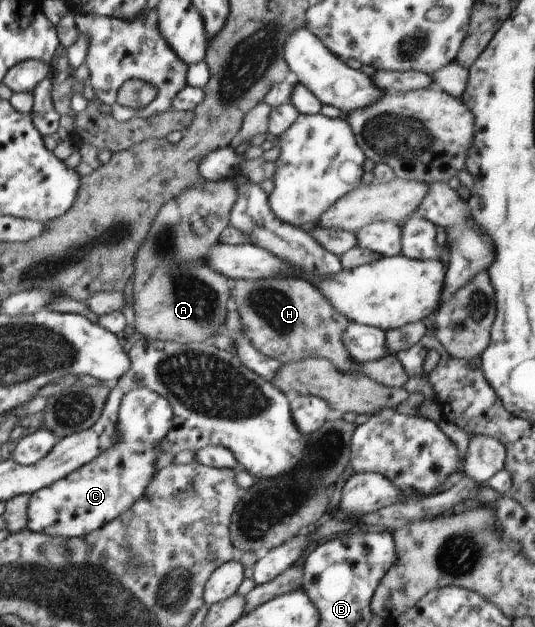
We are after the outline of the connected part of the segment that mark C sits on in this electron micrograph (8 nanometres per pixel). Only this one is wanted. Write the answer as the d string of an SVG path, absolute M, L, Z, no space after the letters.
M134 386L123 396L118 408L116 423L118 436L115 445L103 450L103 453L68 476L33 492L27 510L27 528L51 537L78 538L101 529L107 522L125 513L141 498L151 478L156 474L156 458L161 452L159 445L171 429L172 419L173 408L167 398L146 387Z

